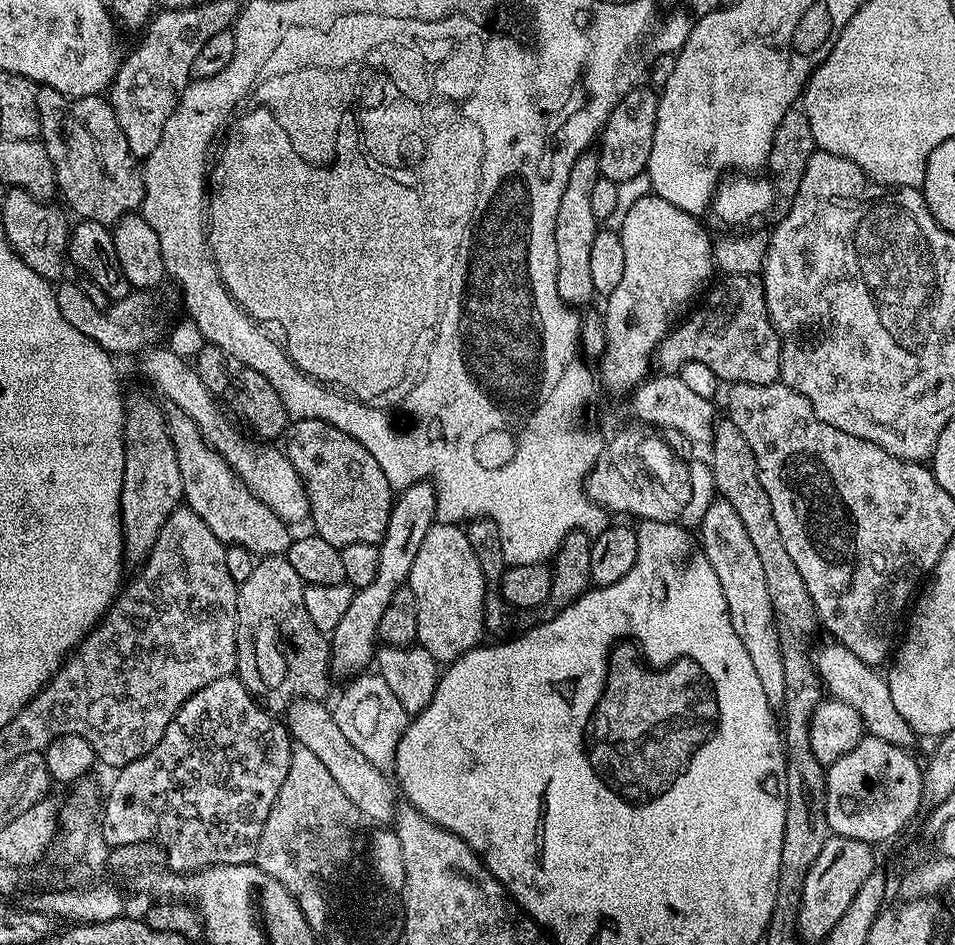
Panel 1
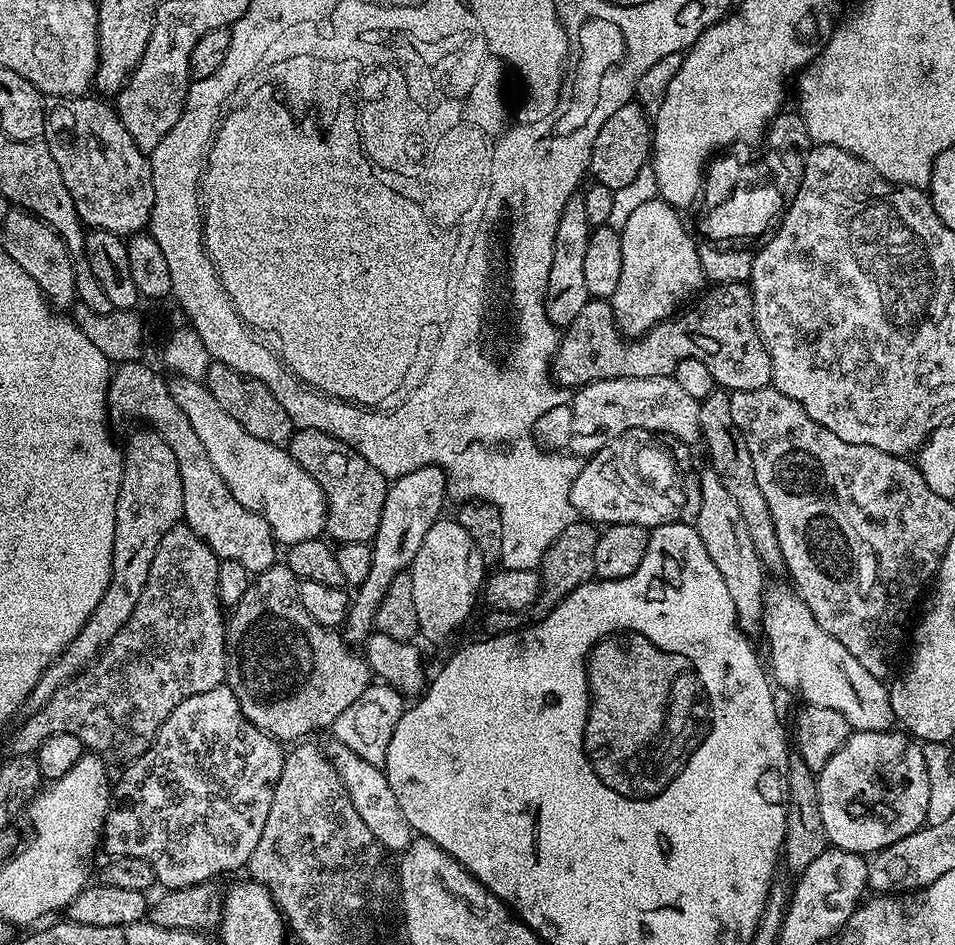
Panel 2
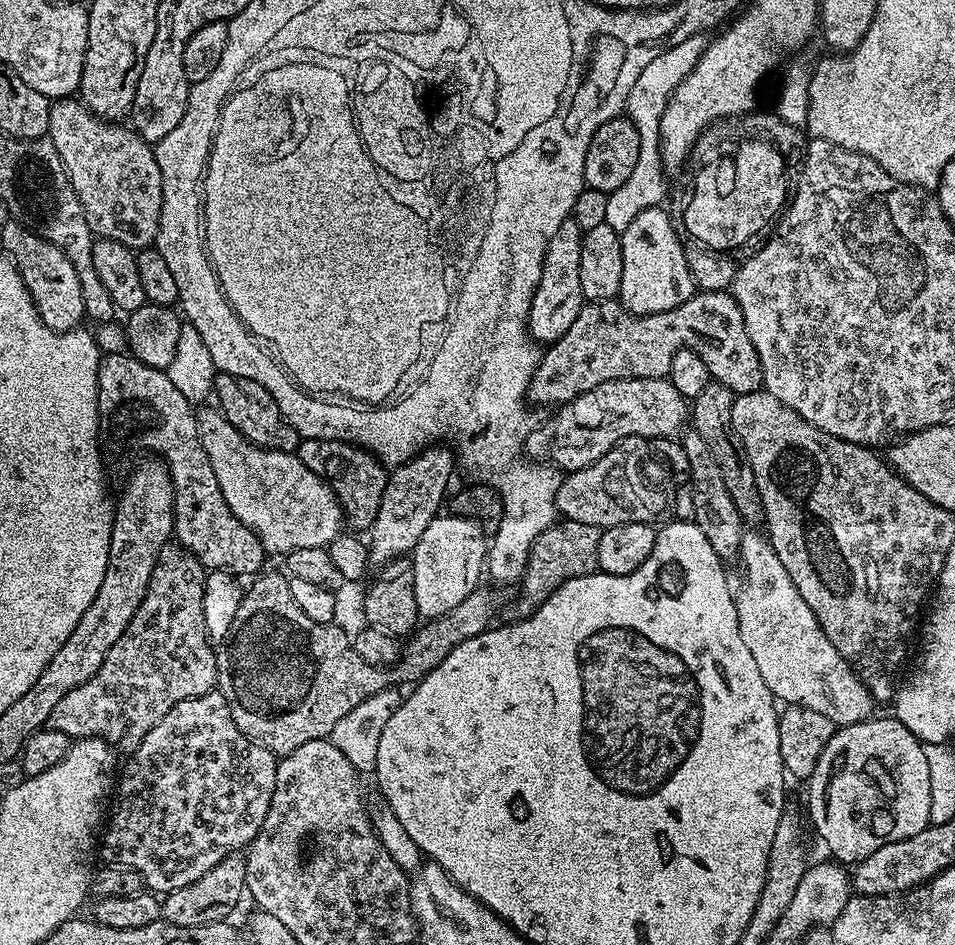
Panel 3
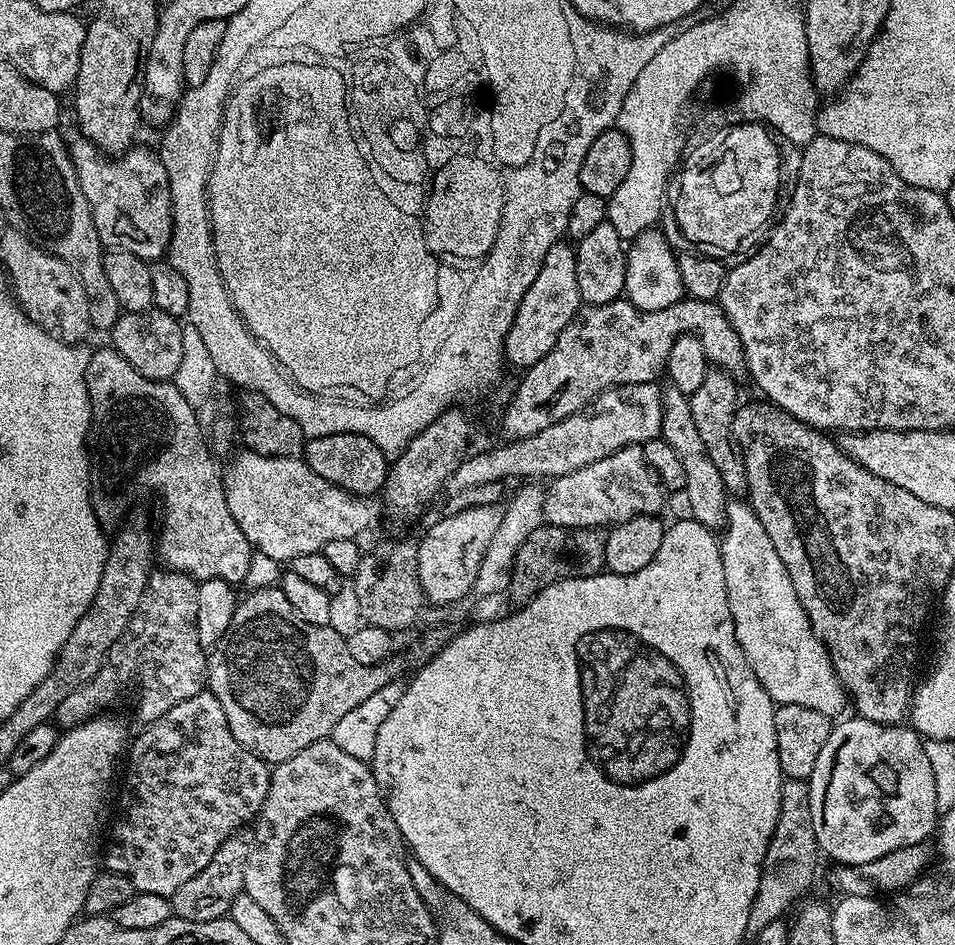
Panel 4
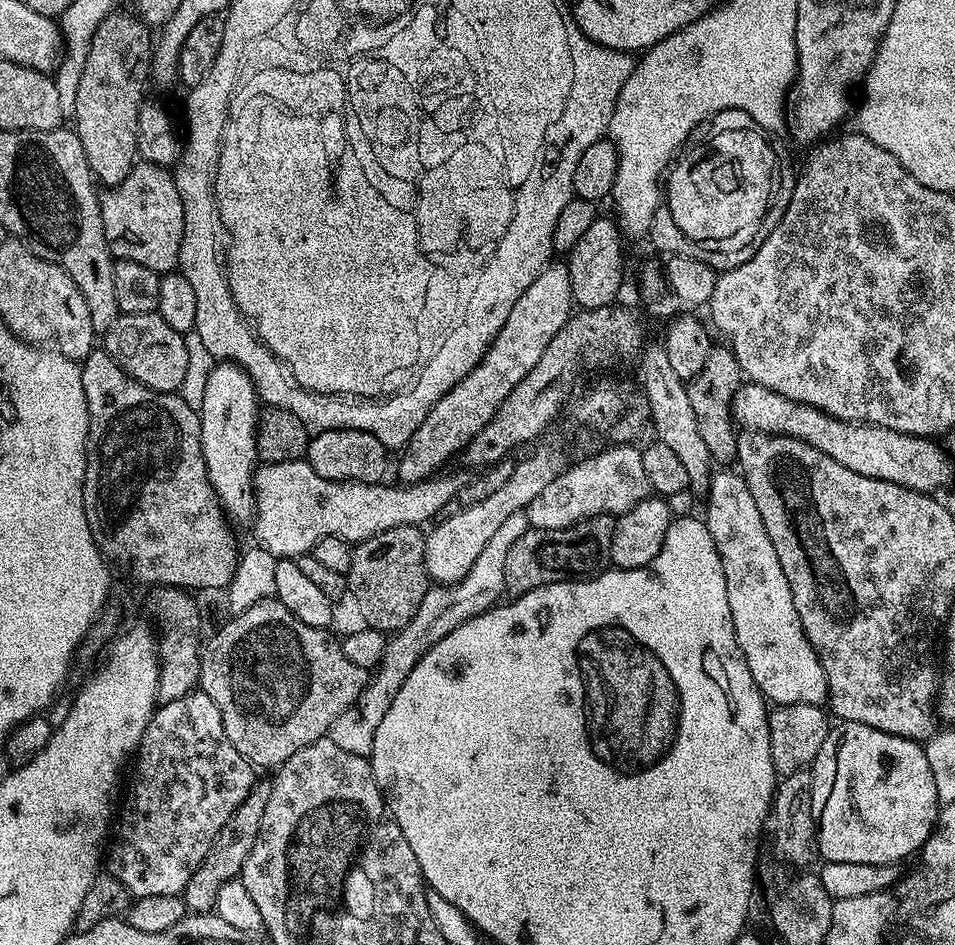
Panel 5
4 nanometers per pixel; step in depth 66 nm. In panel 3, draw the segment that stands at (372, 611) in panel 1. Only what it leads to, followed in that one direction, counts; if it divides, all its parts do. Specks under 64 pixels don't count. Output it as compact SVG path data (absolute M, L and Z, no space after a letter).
M429 446L422 452L411 456L405 464L388 472L388 485L382 490L382 506L370 529L370 547L368 558L373 565L383 566L392 560L407 557L418 546L426 526L441 515L440 503L444 500L444 491L452 480L452 471L458 468L454 452L448 446Z

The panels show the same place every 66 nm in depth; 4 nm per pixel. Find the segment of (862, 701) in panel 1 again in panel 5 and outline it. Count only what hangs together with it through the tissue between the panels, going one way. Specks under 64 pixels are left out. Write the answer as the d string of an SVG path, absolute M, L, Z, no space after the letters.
M716 470L713 471L706 499L708 509L702 513L702 519L714 538L714 546L718 546L718 558L722 558L722 574L726 574L726 598L730 598L734 634L758 690L764 695L765 701L773 705L823 705L828 698L826 674L816 651L806 638L806 630L802 630L802 618L798 618L798 610L794 610L794 594L790 594L790 582L786 582L786 574L782 574L782 562L778 562L774 542L770 542L766 526L762 526L762 514L758 514L758 506L754 506L754 494L750 494L750 486L746 486L739 471Z

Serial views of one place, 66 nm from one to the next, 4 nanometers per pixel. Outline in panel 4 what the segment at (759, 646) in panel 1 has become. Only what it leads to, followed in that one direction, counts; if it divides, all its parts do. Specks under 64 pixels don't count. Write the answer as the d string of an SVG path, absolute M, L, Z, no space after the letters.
M668 386L662 392L664 409L662 410L662 426L660 436L678 454L682 461L682 467L686 469L686 486L682 493L683 499L688 499L688 508L691 519L696 520L702 526L713 530L723 529L724 521L728 518L728 505L730 494L725 491L722 482L722 474L714 466L706 446L702 443L701 436L694 426L694 418L690 414L690 402L688 397L682 394L682 390Z

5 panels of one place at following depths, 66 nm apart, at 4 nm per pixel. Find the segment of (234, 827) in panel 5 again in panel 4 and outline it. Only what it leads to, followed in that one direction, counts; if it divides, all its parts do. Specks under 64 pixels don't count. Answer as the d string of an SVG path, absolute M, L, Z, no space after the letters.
M245 826L232 833L214 854L214 858L190 882L182 882L178 890L170 897L172 901L172 915L178 920L190 922L210 922L222 920L229 915L234 898L244 892L244 875L246 862L250 862L250 850L254 832L251 827Z

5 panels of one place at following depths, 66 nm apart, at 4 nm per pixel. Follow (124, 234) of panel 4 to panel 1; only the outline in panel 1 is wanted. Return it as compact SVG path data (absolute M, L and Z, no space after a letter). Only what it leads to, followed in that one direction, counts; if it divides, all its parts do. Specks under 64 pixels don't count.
M41 87L38 91L40 136L56 167L56 186L64 192L63 203L77 212L80 220L93 220L99 224L115 225L123 216L131 216L144 203L144 169L141 161L132 155L130 146L118 126L111 103L103 95L63 96L58 90Z

